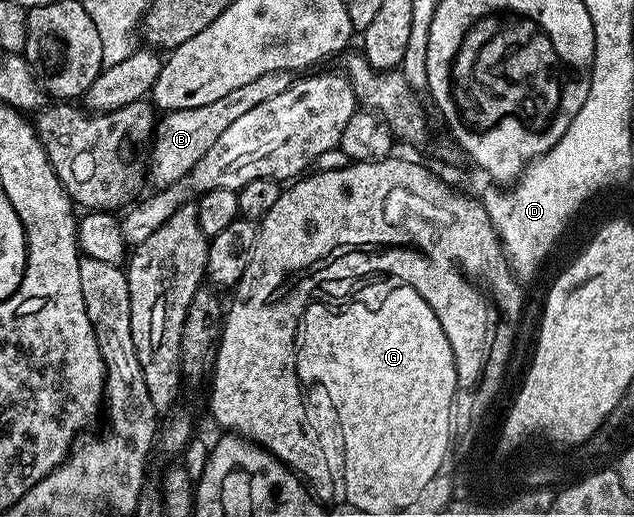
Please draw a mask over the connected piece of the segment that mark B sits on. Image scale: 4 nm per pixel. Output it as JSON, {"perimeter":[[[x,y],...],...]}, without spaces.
{"perimeter":[[[290,72],[267,73],[262,77],[257,77],[250,84],[243,85],[242,88],[235,89],[234,92],[227,93],[226,96],[219,97],[216,101],[211,101],[208,105],[164,114],[154,130],[149,147],[149,150],[151,149],[149,163],[147,159],[147,177],[148,180],[150,177],[154,184],[153,187],[157,189],[167,187],[185,176],[207,153],[207,149],[211,149],[212,145],[219,141],[220,134],[236,118],[243,117],[248,110],[262,104],[263,101],[277,97],[292,82],[293,77]]]}

